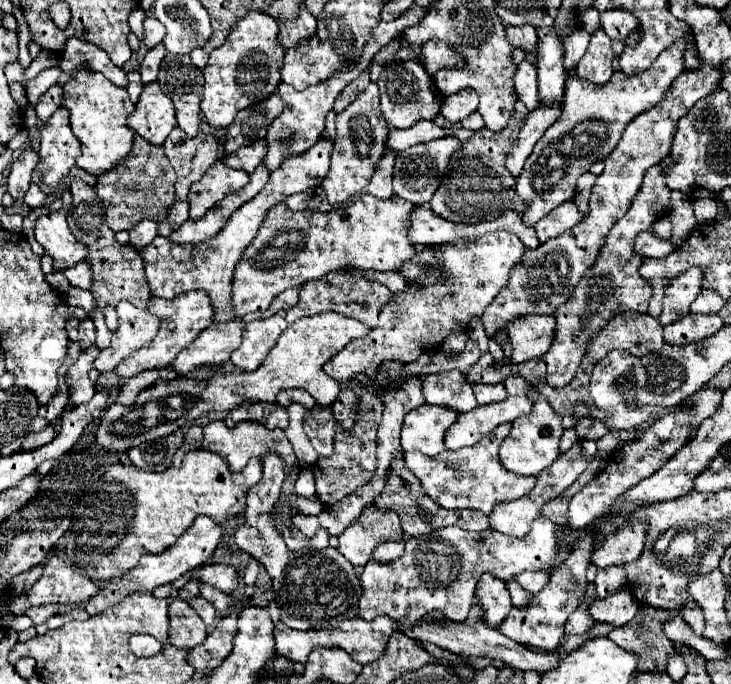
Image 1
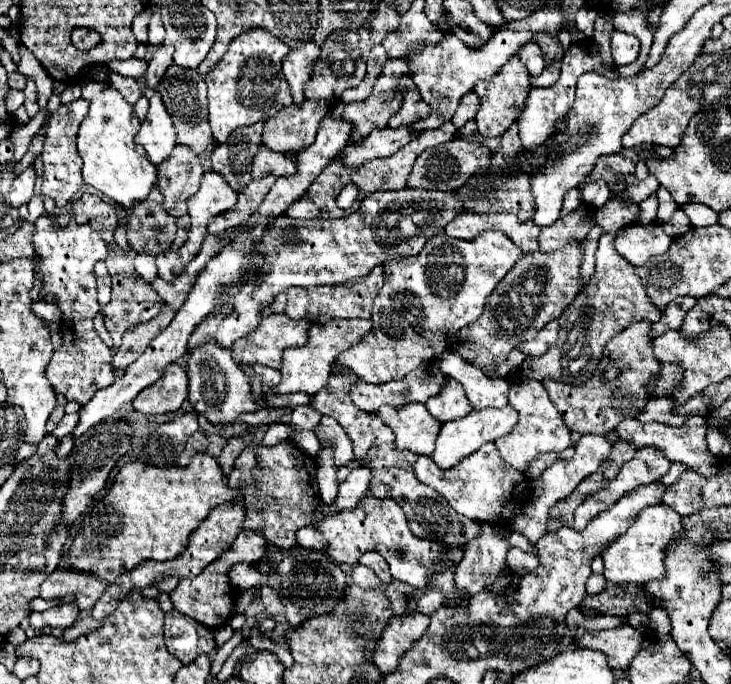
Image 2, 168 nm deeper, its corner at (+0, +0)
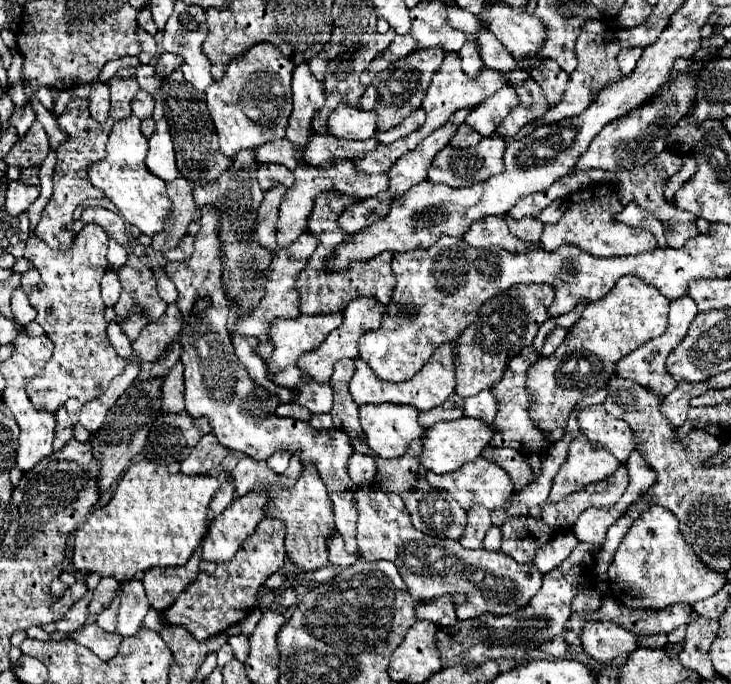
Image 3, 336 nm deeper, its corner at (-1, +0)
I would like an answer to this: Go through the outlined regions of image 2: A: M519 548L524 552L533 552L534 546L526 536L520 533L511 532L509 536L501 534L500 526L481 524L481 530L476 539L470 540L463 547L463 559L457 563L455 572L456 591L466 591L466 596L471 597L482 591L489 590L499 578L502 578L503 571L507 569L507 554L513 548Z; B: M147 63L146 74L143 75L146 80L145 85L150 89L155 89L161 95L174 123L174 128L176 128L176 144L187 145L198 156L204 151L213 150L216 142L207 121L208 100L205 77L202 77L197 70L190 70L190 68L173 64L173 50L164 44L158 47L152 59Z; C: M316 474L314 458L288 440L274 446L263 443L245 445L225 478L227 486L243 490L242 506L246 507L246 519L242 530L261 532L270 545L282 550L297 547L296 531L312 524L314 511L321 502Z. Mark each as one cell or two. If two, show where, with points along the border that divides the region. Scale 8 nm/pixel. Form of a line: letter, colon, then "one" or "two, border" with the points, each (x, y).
A: one
B: two, border (172, 63), (164, 71), (155, 89)
C: one

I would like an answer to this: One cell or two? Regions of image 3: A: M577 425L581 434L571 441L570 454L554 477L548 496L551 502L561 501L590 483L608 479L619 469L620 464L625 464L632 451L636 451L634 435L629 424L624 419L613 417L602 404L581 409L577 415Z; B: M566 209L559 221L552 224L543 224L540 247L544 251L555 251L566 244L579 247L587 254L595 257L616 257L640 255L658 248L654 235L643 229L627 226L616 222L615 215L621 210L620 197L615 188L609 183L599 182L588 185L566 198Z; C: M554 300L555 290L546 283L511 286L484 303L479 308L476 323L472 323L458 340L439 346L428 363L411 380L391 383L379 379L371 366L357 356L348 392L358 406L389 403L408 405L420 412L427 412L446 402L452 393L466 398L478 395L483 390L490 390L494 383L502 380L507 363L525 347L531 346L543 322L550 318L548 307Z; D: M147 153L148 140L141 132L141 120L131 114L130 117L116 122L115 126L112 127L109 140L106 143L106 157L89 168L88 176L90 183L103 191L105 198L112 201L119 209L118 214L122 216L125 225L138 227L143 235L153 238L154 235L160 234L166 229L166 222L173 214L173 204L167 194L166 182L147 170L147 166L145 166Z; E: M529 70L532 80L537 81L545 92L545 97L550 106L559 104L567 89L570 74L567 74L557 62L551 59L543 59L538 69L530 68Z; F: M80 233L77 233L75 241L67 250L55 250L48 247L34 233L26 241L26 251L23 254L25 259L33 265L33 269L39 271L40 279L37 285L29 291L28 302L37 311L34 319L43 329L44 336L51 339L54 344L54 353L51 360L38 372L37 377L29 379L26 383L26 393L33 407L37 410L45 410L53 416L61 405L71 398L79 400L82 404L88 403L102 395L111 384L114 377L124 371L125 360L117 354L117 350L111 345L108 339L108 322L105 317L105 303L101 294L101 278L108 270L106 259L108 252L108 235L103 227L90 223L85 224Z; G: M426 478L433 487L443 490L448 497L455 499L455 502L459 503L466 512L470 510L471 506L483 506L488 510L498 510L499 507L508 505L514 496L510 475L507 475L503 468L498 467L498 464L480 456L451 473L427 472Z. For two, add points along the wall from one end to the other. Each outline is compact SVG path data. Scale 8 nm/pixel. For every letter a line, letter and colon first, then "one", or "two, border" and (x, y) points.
A: two, border (581, 434), (594, 448), (604, 448), (620, 463)
B: one
C: two, border (458, 340), (455, 346), (454, 392)
D: one
E: one
F: one
G: one

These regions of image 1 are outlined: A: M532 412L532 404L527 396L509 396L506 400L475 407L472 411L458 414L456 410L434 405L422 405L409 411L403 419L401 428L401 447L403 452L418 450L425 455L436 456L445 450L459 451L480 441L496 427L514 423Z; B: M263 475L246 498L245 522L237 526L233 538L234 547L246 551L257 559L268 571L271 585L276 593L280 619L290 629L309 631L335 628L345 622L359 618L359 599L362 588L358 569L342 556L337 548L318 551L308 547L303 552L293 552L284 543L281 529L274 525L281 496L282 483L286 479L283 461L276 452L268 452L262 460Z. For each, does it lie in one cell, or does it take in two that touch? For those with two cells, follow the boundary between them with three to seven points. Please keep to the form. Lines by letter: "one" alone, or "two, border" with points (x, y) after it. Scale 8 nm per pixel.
A: two, border (458, 414), (453, 423), (444, 432), (443, 445), (445, 449)
B: one

